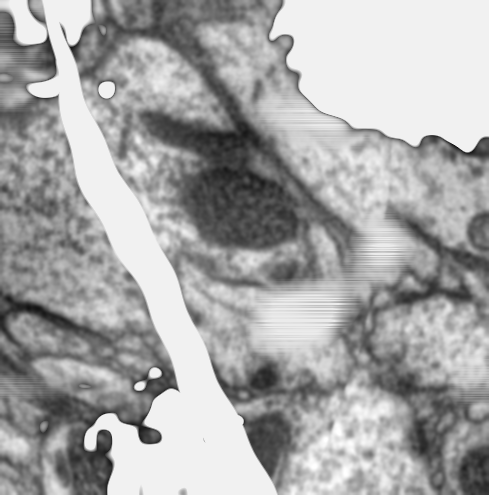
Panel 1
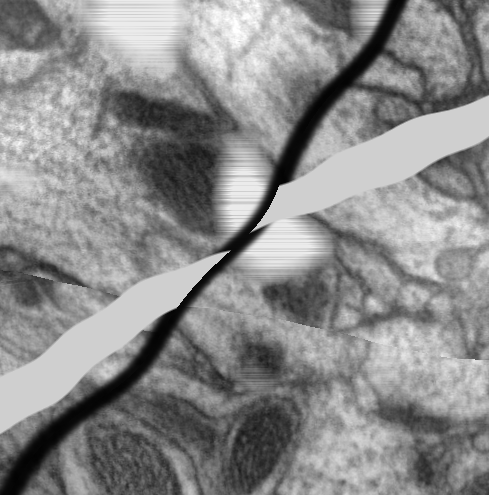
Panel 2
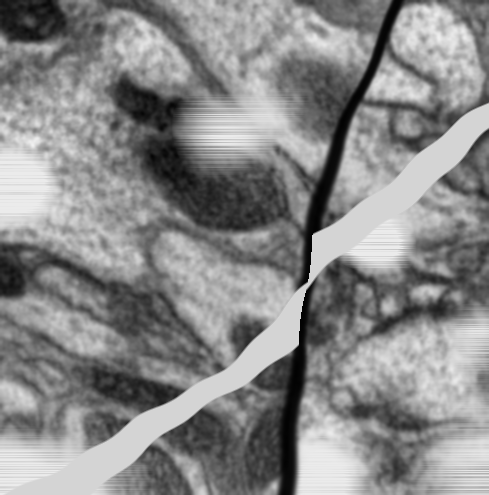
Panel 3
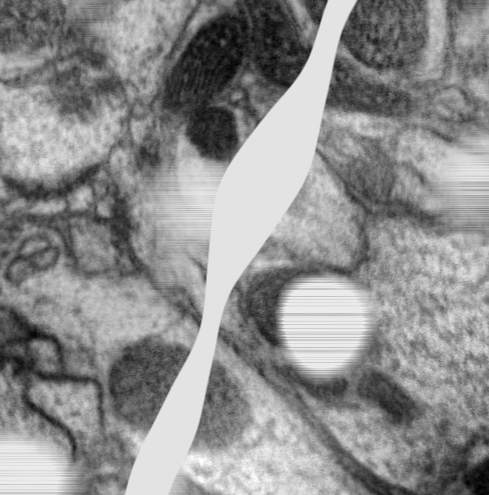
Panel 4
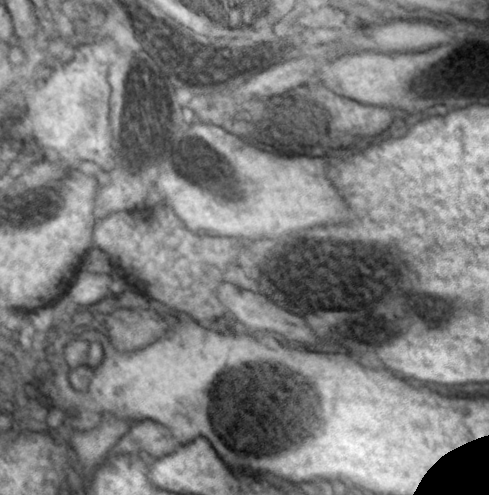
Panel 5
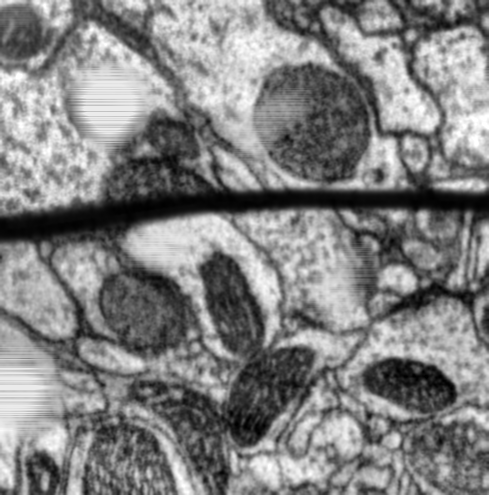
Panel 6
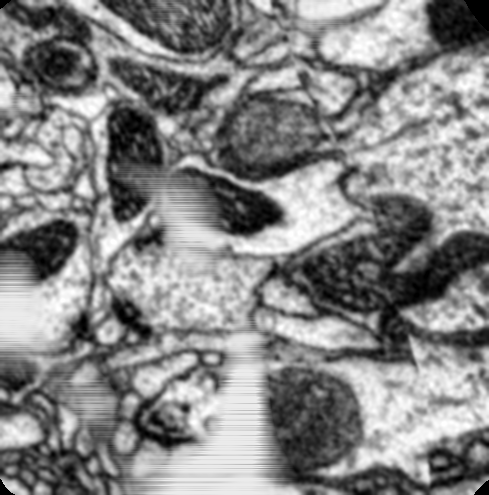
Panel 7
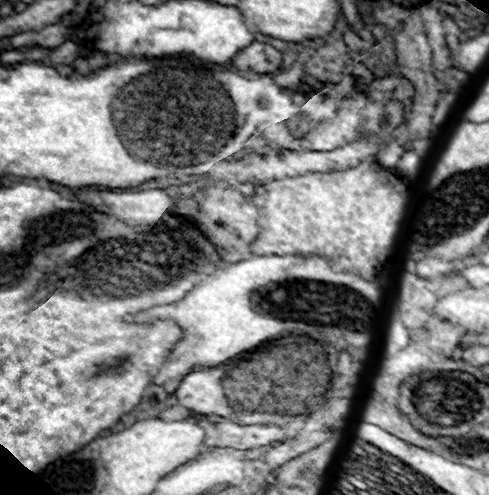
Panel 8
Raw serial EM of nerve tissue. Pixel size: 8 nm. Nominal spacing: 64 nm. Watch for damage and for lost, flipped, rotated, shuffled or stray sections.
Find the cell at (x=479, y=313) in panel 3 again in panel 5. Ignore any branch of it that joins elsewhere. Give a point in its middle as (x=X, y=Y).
(x=15, y=322)

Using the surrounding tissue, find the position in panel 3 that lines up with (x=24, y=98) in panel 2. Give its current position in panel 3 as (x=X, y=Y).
(x=39, y=93)

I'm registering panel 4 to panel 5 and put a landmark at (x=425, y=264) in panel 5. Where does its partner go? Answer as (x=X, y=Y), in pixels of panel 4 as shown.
(x=406, y=358)

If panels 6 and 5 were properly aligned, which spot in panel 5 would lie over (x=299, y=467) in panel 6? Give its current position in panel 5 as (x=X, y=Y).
(x=77, y=77)

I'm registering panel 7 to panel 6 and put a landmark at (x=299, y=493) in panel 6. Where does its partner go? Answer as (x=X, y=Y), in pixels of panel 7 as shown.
(x=42, y=105)

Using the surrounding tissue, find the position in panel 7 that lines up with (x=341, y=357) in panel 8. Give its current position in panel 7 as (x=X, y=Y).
(x=208, y=150)

